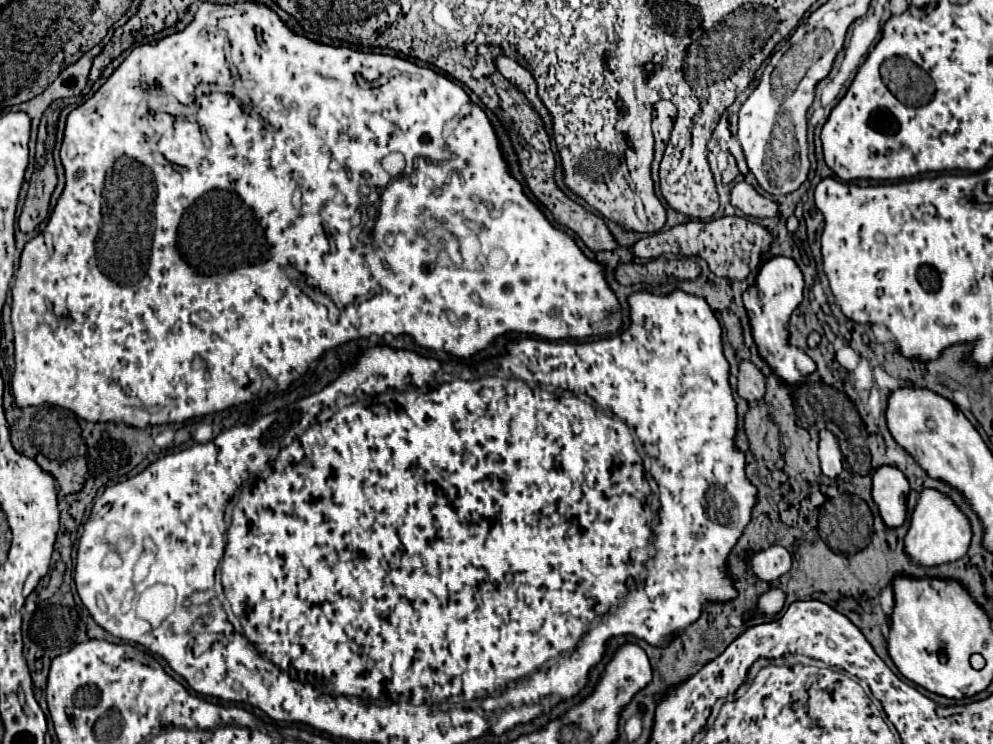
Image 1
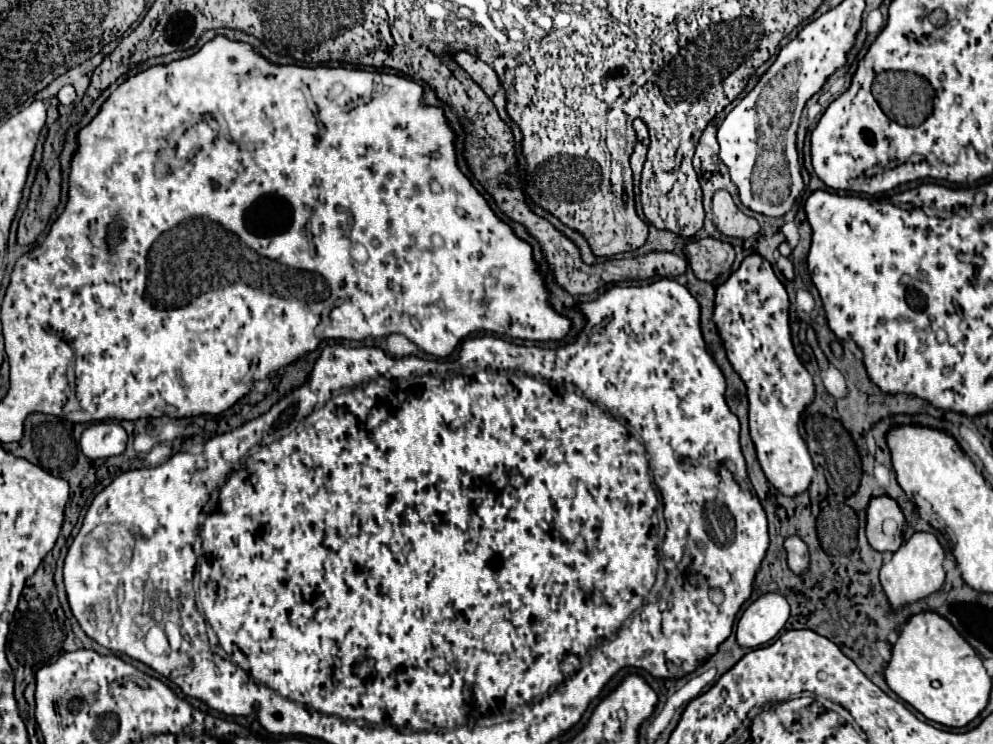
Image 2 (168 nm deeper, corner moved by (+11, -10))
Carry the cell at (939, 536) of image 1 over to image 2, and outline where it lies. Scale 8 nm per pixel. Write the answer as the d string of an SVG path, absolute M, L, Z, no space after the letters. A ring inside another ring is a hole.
M914 532L912 538L906 540L894 552L892 560L886 562L880 570L880 582L882 582L882 588L884 588L892 608L900 608L908 602L916 602L936 590L940 590L944 576L946 576L946 572L942 568L944 558L946 558L946 550L932 532Z

